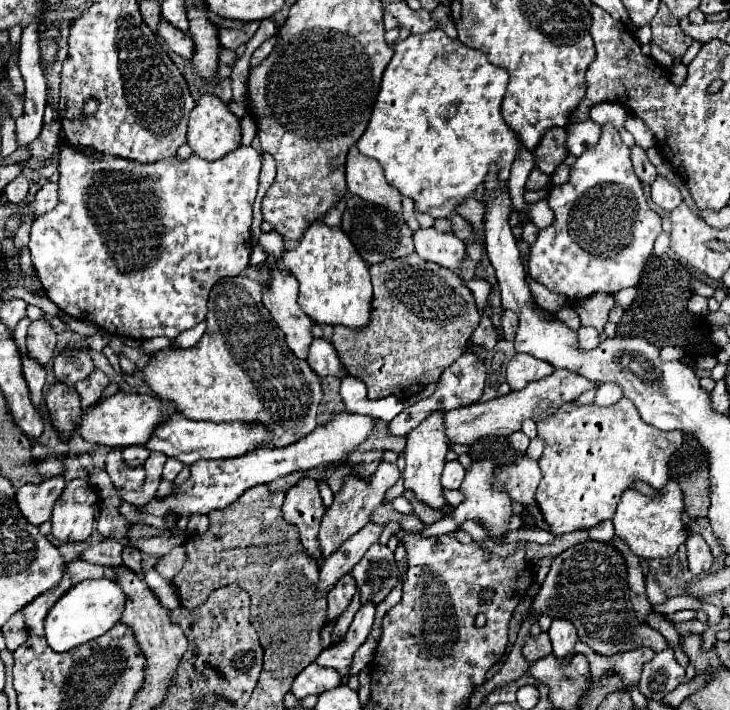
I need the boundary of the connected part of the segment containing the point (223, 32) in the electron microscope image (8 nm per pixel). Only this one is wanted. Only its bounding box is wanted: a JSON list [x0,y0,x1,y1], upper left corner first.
[219,21,260,49]

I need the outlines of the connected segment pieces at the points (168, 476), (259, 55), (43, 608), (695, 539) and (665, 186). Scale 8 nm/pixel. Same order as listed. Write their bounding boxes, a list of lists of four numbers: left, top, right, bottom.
[[163,459,183,481],[249,35,277,67],[23,573,73,637],[687,533,713,577],[651,175,683,211]]

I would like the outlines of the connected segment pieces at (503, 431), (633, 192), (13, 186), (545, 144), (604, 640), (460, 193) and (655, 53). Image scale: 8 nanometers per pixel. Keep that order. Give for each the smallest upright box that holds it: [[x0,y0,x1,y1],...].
[[443,369,597,445],[529,125,661,303],[5,174,29,205],[533,127,569,175],[527,539,669,655],[357,29,519,219],[651,43,673,69]]

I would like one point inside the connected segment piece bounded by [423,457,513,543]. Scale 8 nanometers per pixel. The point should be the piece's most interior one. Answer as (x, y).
(492, 509)

